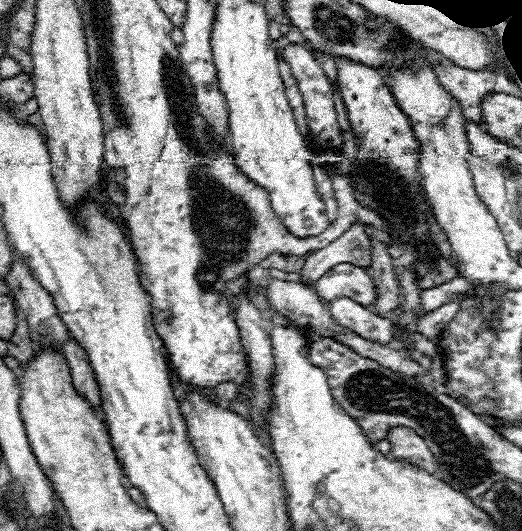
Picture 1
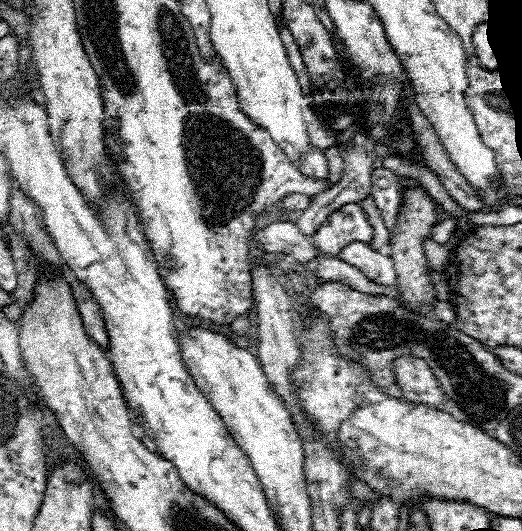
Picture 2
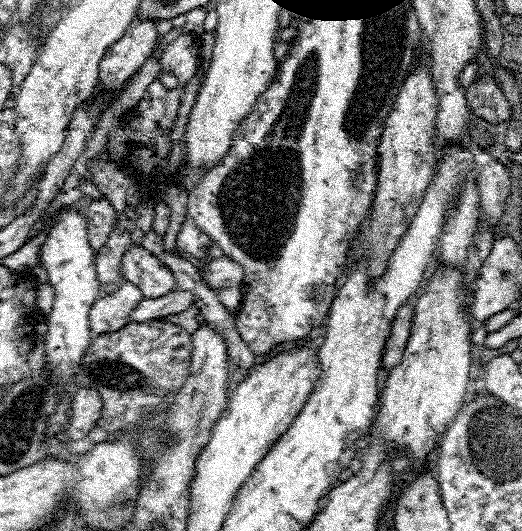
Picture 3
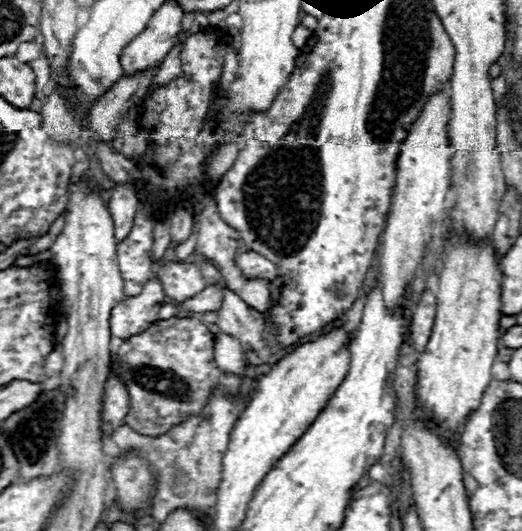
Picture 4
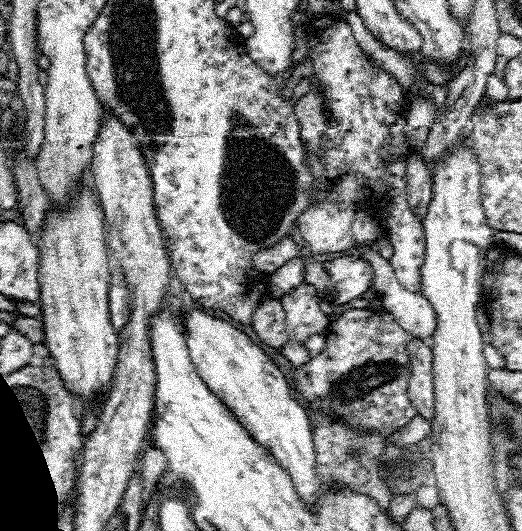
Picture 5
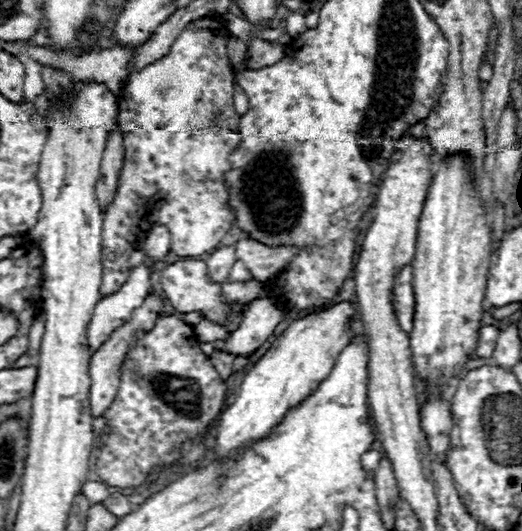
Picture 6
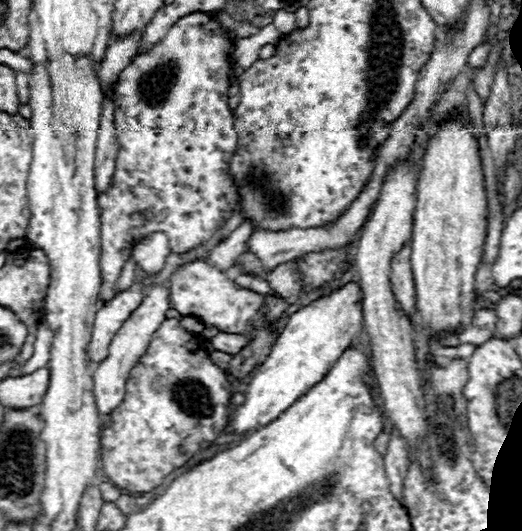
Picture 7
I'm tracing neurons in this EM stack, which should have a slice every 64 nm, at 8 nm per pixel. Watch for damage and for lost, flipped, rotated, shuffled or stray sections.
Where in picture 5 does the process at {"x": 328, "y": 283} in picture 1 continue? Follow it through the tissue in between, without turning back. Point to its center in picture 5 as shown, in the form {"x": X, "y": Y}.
{"x": 351, "y": 278}

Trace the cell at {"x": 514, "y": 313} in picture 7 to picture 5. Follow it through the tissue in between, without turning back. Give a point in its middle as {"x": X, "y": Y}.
{"x": 16, "y": 353}

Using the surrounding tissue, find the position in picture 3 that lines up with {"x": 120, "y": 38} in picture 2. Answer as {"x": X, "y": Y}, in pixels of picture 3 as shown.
{"x": 359, "y": 72}

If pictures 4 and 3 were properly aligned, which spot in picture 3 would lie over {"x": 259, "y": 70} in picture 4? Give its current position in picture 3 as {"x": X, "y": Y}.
{"x": 238, "y": 72}

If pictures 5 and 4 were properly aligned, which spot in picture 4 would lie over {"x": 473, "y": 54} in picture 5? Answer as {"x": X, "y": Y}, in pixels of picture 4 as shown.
{"x": 69, "y": 63}

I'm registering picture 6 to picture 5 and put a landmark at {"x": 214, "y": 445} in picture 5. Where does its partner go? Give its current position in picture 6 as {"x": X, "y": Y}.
{"x": 308, "y": 449}

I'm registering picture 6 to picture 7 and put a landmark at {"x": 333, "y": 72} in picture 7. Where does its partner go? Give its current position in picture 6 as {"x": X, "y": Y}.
{"x": 344, "y": 82}

